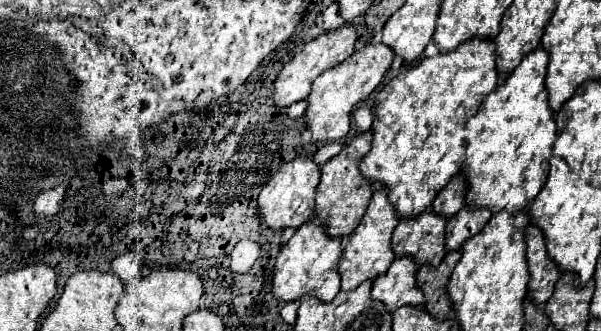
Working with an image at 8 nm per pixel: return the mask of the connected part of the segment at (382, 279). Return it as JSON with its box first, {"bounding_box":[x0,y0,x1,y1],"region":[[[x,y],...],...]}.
{"bounding_box":[371,258,423,312],"region":[[[397,258],[391,268],[373,282],[371,298],[383,302],[391,312],[401,306],[419,308],[423,304],[423,292],[415,290],[415,266],[411,266],[407,258]]]}

